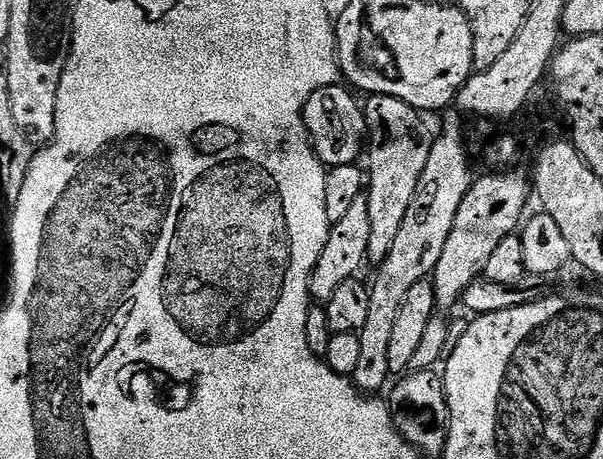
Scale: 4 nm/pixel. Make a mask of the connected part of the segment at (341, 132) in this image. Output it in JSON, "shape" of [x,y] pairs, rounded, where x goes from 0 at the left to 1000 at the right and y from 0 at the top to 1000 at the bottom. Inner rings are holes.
{"shape":[[[559,181],[521,198],[521,207],[514,207],[507,224],[504,275],[517,305],[517,327],[541,364],[592,357],[605,331],[610,270],[599,222],[595,218],[590,222],[589,209],[592,211],[592,205],[582,192]]]}

